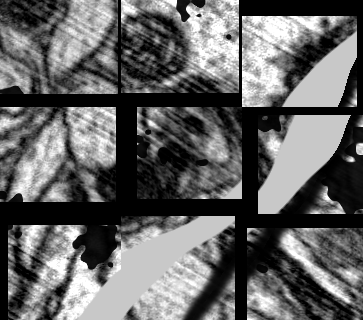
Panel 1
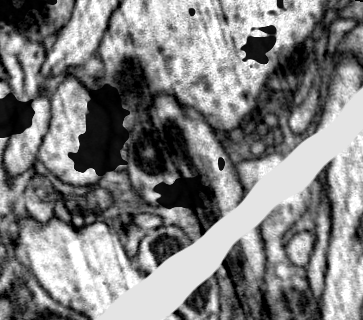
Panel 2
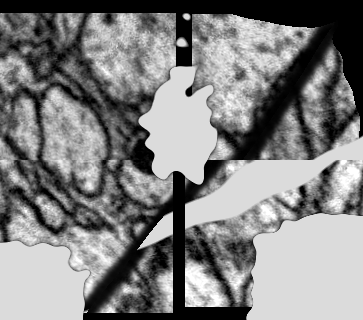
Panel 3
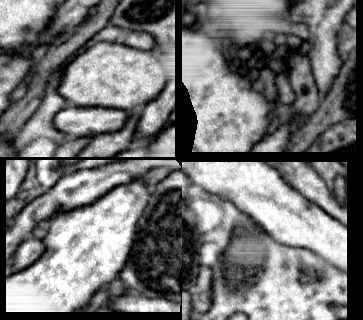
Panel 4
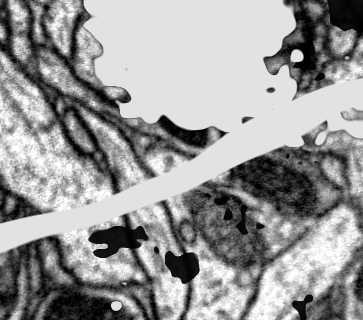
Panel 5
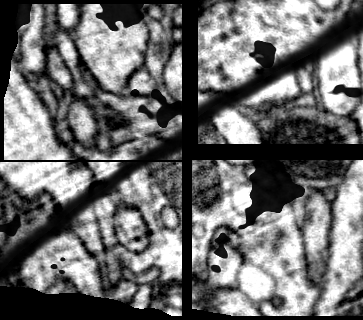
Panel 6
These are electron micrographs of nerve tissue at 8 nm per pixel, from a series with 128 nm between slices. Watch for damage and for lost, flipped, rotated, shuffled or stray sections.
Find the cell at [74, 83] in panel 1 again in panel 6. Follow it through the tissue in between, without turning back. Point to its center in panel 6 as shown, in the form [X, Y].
[113, 40]

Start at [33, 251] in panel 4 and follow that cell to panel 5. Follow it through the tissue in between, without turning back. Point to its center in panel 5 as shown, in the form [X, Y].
[80, 138]

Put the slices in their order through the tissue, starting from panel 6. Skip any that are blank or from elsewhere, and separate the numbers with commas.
6, 5, 4, 3, 2, 1

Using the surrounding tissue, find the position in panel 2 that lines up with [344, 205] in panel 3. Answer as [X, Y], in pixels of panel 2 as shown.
[349, 267]

